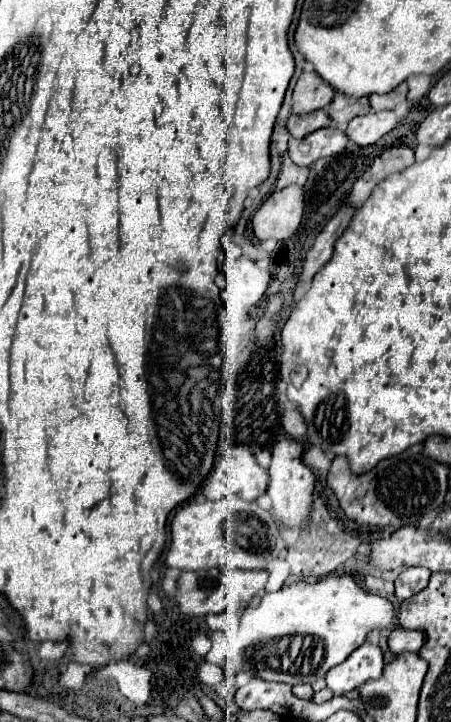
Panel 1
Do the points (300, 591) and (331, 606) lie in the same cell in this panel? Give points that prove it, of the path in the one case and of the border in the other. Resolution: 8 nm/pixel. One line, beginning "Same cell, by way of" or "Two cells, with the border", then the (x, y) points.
Same cell, by way of (315, 599)

